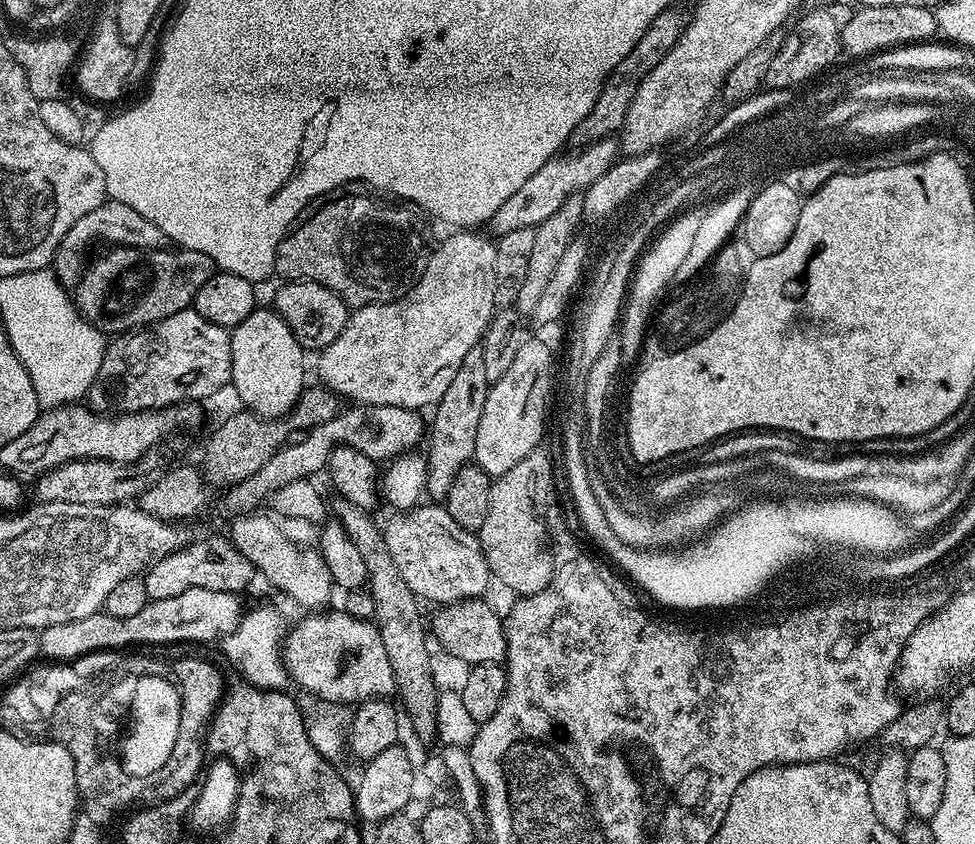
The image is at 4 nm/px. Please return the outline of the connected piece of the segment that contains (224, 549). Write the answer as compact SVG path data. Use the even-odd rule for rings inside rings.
M212 536L209 540L189 542L176 552L155 561L143 573L149 601L165 600L182 594L186 588L205 588L206 590L222 590L223 592L243 593L243 588L254 577L252 563L245 558L232 544L231 539Z

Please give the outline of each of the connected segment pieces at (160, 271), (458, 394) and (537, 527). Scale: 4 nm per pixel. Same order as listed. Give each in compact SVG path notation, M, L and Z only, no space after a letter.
M109 247L105 256L98 257L93 264L91 261L80 275L80 282L74 288L76 307L105 334L127 334L146 328L149 324L157 324L162 318L170 318L170 314L178 314L178 310L193 307L198 290L202 290L202 285L212 277L212 259L189 248L172 251Z
M480 346L470 350L458 366L454 382L442 394L439 404L435 405L436 417L430 420L430 431L426 436L426 459L428 461L428 482L426 496L432 502L447 501L448 491L454 478L475 457L478 421L482 418L482 406L486 406L486 394L490 385L486 380L483 350Z
M530 456L520 467L513 466L506 474L493 479L486 522L482 522L478 533L489 573L516 592L517 597L541 592L552 577L552 545L544 517L554 476L548 462L544 456Z

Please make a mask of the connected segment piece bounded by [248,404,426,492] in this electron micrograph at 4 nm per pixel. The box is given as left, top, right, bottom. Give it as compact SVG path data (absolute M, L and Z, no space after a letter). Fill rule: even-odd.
M360 404L347 408L337 412L334 418L307 429L306 439L299 446L284 446L276 452L274 458L270 458L270 462L266 462L266 466L252 476L252 484L248 484L248 488L252 488L252 492L260 492L260 488L278 489L295 480L315 477L315 472L327 465L331 452L341 446L358 450L371 460L388 462L411 449L408 448L411 444L425 439L426 420L420 417L423 415L419 411L381 404Z

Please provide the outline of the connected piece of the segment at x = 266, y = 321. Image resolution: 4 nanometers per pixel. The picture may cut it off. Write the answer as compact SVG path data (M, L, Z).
M258 306L237 328L231 329L232 378L236 396L247 411L266 420L287 416L304 393L304 355L302 340L271 307Z

